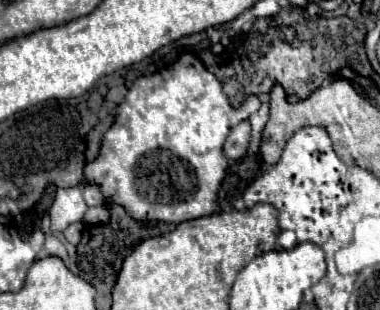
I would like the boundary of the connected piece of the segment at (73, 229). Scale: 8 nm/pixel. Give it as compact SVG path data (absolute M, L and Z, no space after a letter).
M79 221L79 223L71 223L71 225L63 231L63 235L65 235L65 239L67 239L69 243L77 245L79 239L81 239L81 231L83 231L83 223Z

